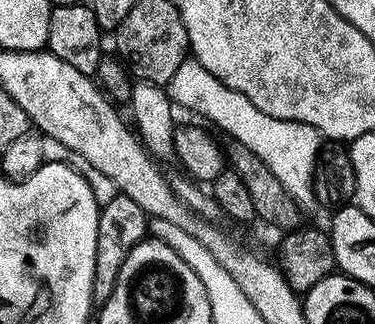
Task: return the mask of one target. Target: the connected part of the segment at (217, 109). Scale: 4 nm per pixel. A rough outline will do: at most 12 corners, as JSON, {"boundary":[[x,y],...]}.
{"boundary":[[185,58],[165,89],[245,144],[296,203],[321,136],[265,112]]}

